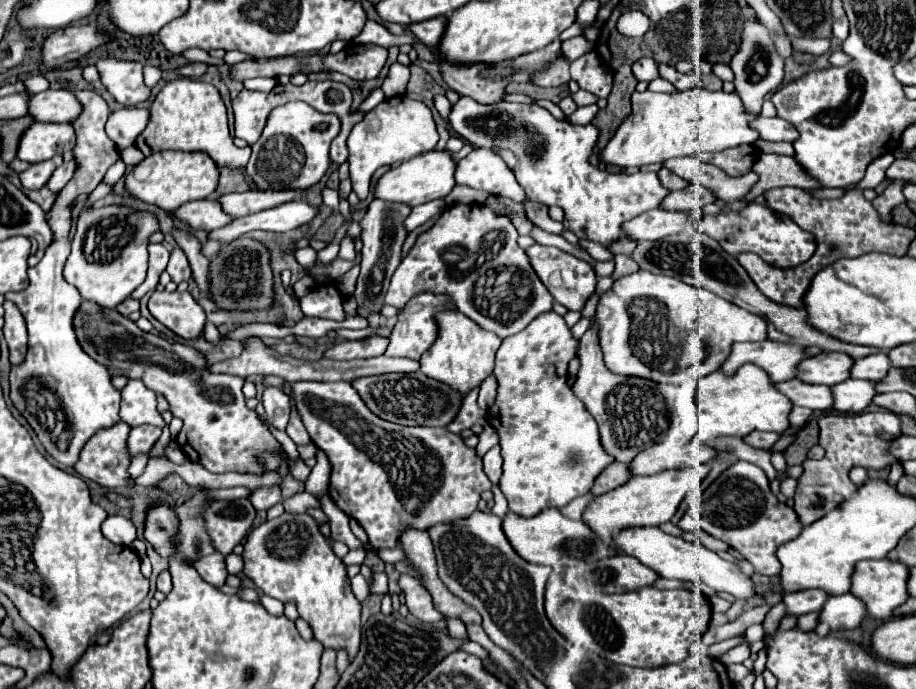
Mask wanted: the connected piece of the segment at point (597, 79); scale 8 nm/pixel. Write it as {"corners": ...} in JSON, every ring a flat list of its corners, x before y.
{"corners":[[587,52,571,62,571,76,583,90,597,98,607,98,611,92,611,72,597,52]]}

